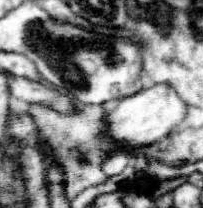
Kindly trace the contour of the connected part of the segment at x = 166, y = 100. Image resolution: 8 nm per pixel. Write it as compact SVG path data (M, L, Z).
M155 84L147 90L123 98L123 102L117 104L111 110L111 114L107 114L107 124L109 124L109 134L121 146L141 148L171 134L177 126L183 124L185 116L187 116L187 104L179 98L175 88L169 84Z

